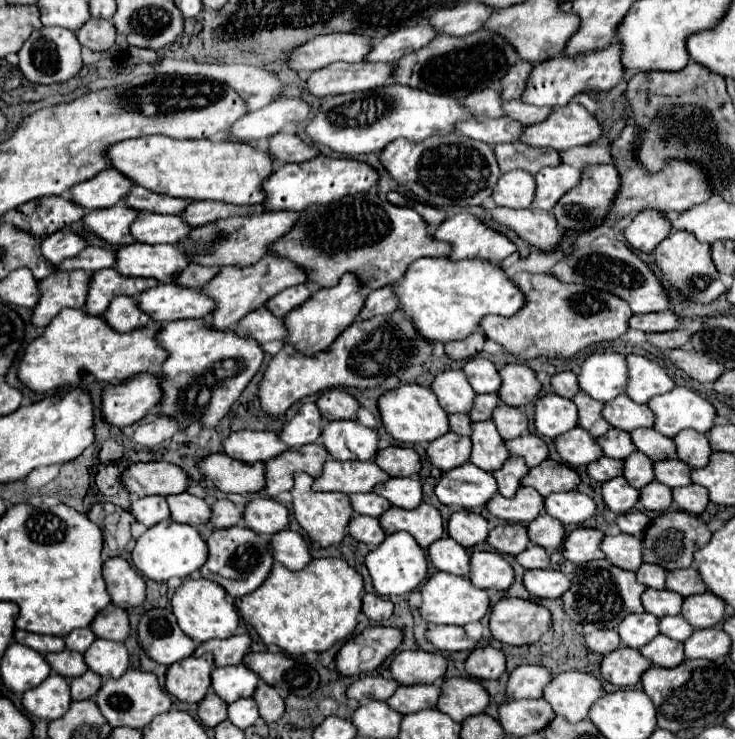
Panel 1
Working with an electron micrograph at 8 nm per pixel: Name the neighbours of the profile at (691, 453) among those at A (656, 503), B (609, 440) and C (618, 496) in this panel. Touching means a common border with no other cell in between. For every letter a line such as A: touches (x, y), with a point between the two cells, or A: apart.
A: apart
B: apart
C: apart

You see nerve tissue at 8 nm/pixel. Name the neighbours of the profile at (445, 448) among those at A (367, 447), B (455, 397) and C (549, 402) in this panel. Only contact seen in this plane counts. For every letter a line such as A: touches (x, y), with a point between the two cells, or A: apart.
A: apart
B: apart
C: apart

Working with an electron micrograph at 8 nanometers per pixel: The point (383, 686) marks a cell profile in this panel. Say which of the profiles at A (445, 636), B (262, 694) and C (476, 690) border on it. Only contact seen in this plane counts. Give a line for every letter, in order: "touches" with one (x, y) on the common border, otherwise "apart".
A: apart
B: apart
C: apart

